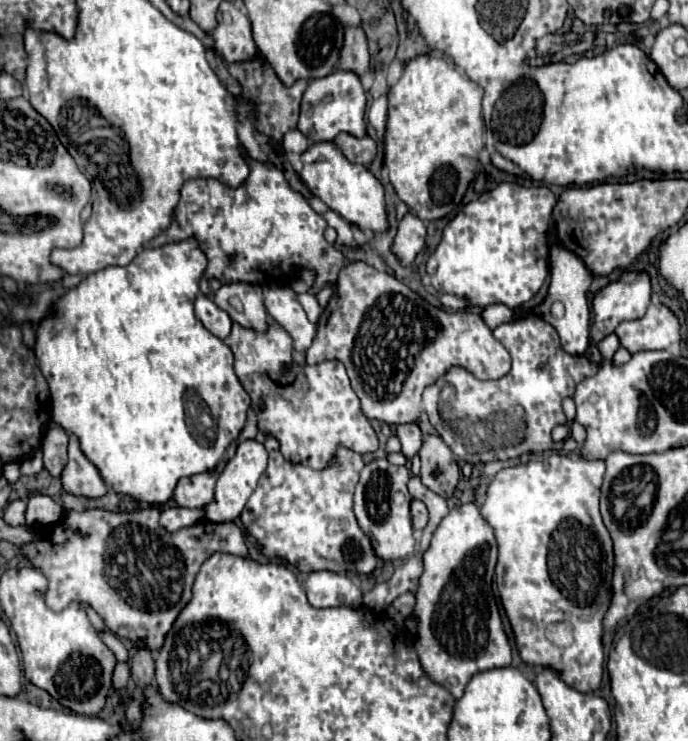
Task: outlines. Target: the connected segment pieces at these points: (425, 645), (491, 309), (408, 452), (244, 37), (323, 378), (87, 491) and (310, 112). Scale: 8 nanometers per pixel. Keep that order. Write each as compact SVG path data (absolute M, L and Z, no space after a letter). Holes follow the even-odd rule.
M473 503L459 505L449 511L449 515L439 523L435 535L431 537L431 547L423 553L423 575L419 577L419 587L415 591L415 611L411 617L417 623L417 643L415 651L425 675L443 685L455 699L463 695L467 681L487 669L507 667L511 663L511 645L501 627L499 609L491 591L493 571L497 563L497 543L493 529L481 517Z
M487 305L487 307L481 311L481 315L483 315L483 321L485 321L491 329L495 329L495 327L501 325L501 323L509 323L509 321L515 317L515 313L513 313L509 307L505 307L505 305Z
M411 423L411 425L397 425L395 435L401 441L401 453L411 459L413 455L417 455L417 451L421 449L421 439L423 439L423 431L419 429L419 425Z
M229 1L219 5L217 27L213 27L209 35L213 37L217 55L227 63L247 61L257 55L257 45L251 37L251 21Z
M269 321L269 329L263 333L259 333L255 329L245 329L239 323L233 323L231 335L225 337L223 341L225 341L225 345L231 347L231 351L235 355L235 373L237 373L243 389L249 393L251 403L257 411L259 429L263 433L269 433L279 439L281 453L287 461L307 465L311 469L325 469L333 461L337 445L345 445L357 453L369 453L369 451L377 449L377 435L361 411L359 397L351 389L351 383L349 383L343 363L323 361L317 365L297 367L291 361L293 339L275 321ZM257 399L265 401L265 409L257 407Z
M69 435L69 463L61 473L61 481L65 491L73 495L101 497L107 493L99 469L83 455L83 451L79 449L79 439L75 435Z
M335 71L323 79L311 79L301 99L301 113L297 129L309 139L309 143L333 141L337 133L345 131L355 137L363 137L365 131L365 91L355 71Z

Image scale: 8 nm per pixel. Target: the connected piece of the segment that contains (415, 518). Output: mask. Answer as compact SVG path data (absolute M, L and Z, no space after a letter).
M411 501L411 523L413 523L413 529L423 529L427 525L427 519L429 519L429 513L427 513L427 507L425 503L421 501Z

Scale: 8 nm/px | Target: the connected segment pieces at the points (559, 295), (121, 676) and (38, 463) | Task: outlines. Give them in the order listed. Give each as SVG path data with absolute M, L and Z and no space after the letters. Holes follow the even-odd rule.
M553 245L551 247L551 257L549 257L549 267L551 267L551 283L549 283L549 291L547 291L547 297L543 299L541 305L537 305L533 309L535 315L543 317L547 323L551 323L559 337L561 337L561 347L571 353L571 355L583 355L589 347L589 303L587 303L587 291L589 291L589 285L593 281L593 275L591 271L587 271L587 265L571 251L559 247L559 245ZM555 301L561 301L565 305L565 315L561 319L555 319L551 317L549 309Z
M117 661L115 671L113 671L113 685L115 685L115 689L125 689L127 679L129 679L129 667L127 667L127 663Z
M37 449L37 451L33 453L33 457L31 457L31 459L27 459L27 461L23 461L23 463L21 463L21 475L37 475L41 469L43 469L41 449Z

